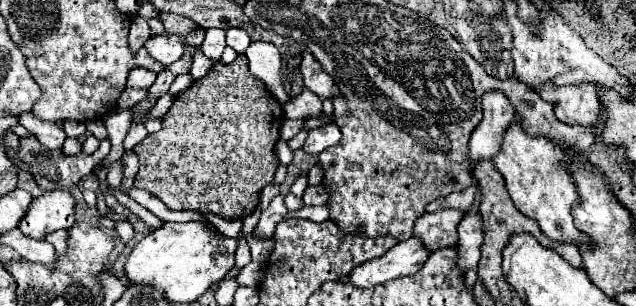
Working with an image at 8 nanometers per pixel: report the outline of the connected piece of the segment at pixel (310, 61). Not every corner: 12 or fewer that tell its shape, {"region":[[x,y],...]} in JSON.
{"region":[[304,51],[300,71],[304,87],[320,99],[336,95],[332,77],[310,51]]}

